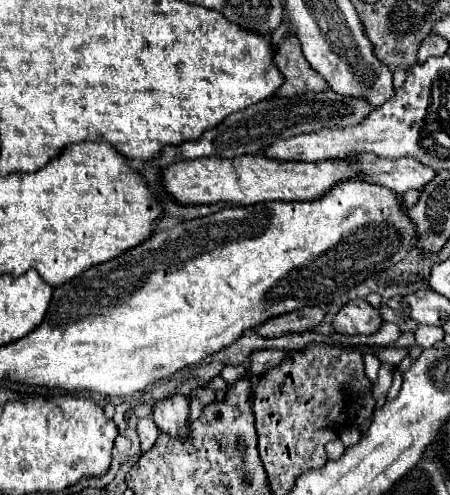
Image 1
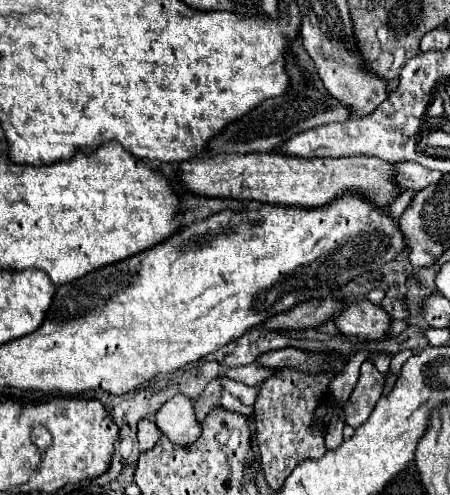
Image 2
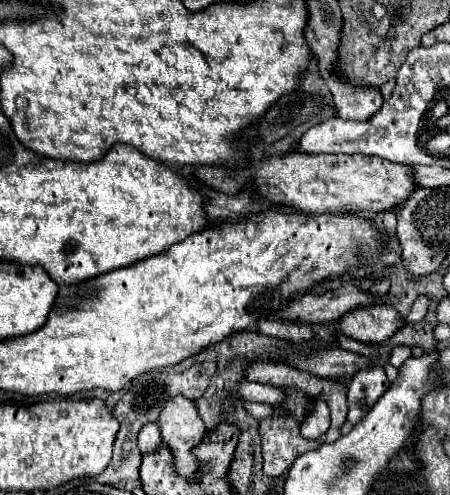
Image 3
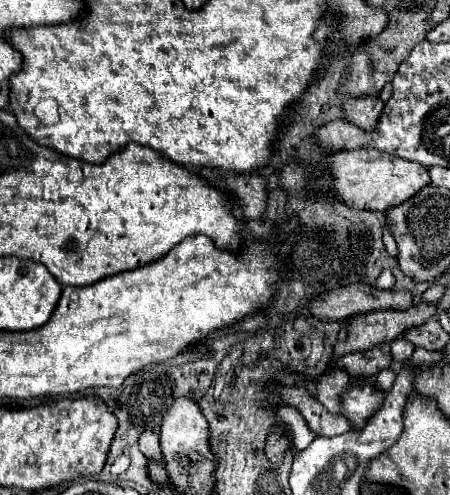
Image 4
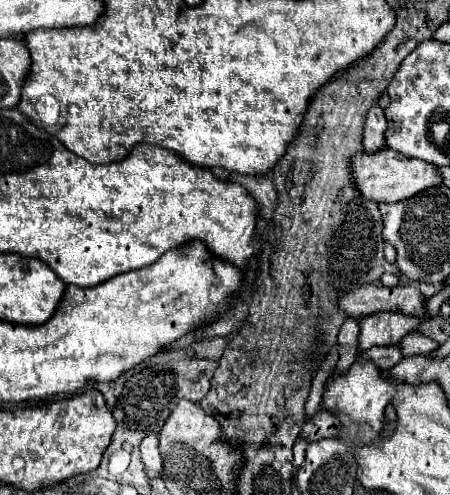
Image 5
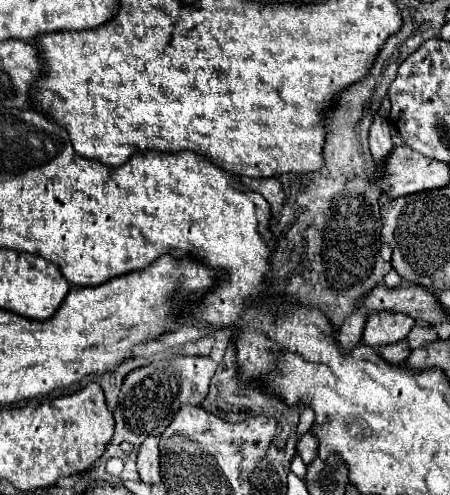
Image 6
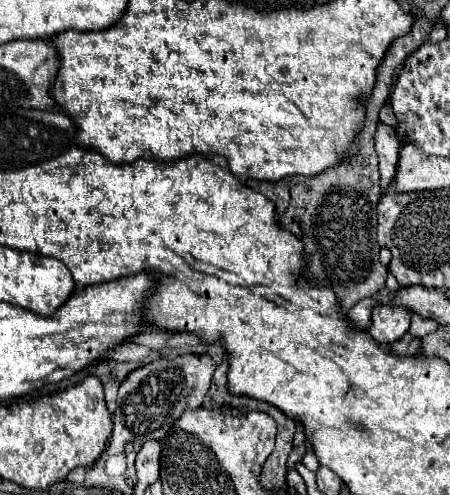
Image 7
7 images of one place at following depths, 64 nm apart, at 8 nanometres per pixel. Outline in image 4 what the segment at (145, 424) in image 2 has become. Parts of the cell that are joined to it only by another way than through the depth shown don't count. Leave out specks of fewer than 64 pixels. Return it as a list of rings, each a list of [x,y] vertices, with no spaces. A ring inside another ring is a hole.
[[[146,430],[146,432],[140,436],[138,446],[140,446],[140,452],[142,452],[146,458],[162,460],[162,452],[160,452],[160,444],[158,444],[158,434],[156,434],[154,430]]]

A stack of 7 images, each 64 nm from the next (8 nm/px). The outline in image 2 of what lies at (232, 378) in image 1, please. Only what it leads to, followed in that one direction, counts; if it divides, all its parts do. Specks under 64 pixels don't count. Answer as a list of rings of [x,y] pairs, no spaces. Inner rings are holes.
[[[248,364],[248,366],[224,370],[224,376],[232,378],[232,380],[238,380],[238,382],[242,382],[242,384],[248,384],[248,386],[258,386],[258,384],[262,384],[270,374],[272,374],[270,368],[258,368],[256,364]]]

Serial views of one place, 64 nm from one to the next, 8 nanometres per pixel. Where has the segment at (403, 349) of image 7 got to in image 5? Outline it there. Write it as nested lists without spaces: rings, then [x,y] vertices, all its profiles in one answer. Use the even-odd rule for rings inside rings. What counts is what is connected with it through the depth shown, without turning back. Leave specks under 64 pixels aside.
[[[376,346],[376,348],[370,348],[366,352],[360,352],[358,358],[370,360],[378,370],[388,372],[390,368],[394,368],[402,360],[402,354],[400,354],[398,346]]]

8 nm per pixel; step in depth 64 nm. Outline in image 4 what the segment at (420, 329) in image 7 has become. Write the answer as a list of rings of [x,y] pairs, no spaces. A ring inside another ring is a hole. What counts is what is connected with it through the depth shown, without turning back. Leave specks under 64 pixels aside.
[[[402,338],[394,340],[390,348],[392,348],[394,362],[408,362],[408,360],[410,360],[410,356],[412,356],[412,352],[414,352],[414,344],[410,344],[410,342],[402,340]]]

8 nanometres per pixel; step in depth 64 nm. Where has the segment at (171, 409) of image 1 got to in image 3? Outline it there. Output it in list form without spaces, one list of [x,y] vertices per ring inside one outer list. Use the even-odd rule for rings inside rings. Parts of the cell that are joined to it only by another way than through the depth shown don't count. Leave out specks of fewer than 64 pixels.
[[[174,396],[162,408],[158,424],[162,440],[174,450],[176,470],[186,478],[192,478],[196,472],[196,460],[192,460],[190,450],[204,438],[206,432],[196,404],[184,396]]]

